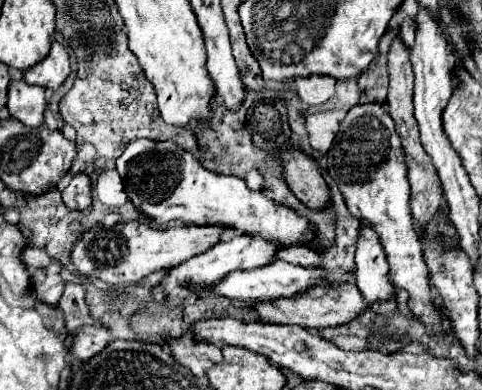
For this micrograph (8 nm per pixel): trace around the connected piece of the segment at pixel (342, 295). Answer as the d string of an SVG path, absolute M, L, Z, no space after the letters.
M349 281L347 285L333 285L333 293L325 293L325 289L309 289L309 293L299 293L297 297L289 297L289 301L257 301L253 305L253 311L263 323L285 323L285 325L299 325L305 329L325 329L325 327L337 327L343 323L349 323L355 319L361 311L365 311L367 305L355 285L355 281Z

